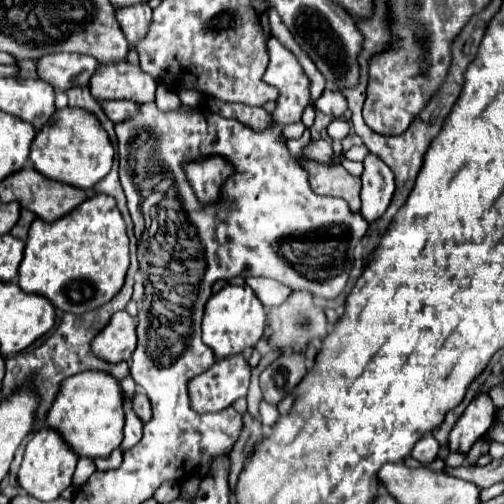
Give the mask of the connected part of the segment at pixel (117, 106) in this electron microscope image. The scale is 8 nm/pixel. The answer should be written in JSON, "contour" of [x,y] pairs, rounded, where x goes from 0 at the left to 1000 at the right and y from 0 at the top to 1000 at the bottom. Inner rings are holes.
{"contour":[[[192,198],[192,202],[204,214],[204,222],[216,230],[216,238],[228,246],[248,234],[260,234],[276,218],[268,202],[252,202],[252,198]]]}

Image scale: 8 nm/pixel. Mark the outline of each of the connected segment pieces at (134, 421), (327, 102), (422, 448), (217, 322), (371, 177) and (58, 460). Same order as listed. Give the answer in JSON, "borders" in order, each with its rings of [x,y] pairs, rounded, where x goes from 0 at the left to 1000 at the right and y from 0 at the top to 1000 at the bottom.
{"borders":[[[[252,810],[252,817],[248,817],[248,869],[240,877],[240,889],[252,893],[252,889],[268,885],[280,873],[280,861],[284,861],[284,837],[272,829],[272,821],[260,810]]],[[[649,171],[645,183],[621,202],[621,210],[625,210],[633,222],[657,230],[657,234],[677,234],[681,222],[688,218],[688,198],[685,198],[681,183],[673,183],[673,179],[661,175],[661,171]]],[[[843,861],[815,893],[815,905],[831,913],[835,921],[851,921],[867,909],[871,901],[871,877],[859,869],[859,861]]],[[[446,567],[438,579],[423,583],[407,603],[403,623],[403,679],[427,698],[427,710],[450,710],[502,694],[526,659],[526,611],[506,587],[506,579],[486,567]]],[[[732,306],[720,325],[724,341],[716,349],[716,429],[736,444],[752,437],[756,425],[764,425],[764,417],[772,413],[784,381],[784,349],[772,329],[756,321],[756,313],[748,313],[744,306]]],[[[85,845],[81,853],[73,853],[62,873],[50,885],[46,897],[46,917],[42,929],[34,937],[34,952],[46,964],[46,972],[62,984],[69,984],[73,992],[85,996],[101,996],[109,988],[117,988],[117,980],[141,964],[141,948],[149,937],[149,925],[157,917],[157,901],[137,893],[137,881],[129,877],[129,869],[121,865],[117,853]]]]}

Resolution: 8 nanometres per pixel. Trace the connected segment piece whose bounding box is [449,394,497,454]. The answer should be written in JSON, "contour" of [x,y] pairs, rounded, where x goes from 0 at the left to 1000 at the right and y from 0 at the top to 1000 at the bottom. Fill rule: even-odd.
{"contour":[[[966,782],[946,786],[891,861],[891,893],[927,901],[935,885],[978,845],[986,813]]]}

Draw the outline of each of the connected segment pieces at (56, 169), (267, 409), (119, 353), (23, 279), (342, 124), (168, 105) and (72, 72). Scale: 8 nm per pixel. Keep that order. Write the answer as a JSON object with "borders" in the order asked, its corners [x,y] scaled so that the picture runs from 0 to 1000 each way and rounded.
{"borders":[[[[129,214],[113,218],[105,234],[97,234],[97,242],[69,266],[62,286],[62,321],[69,337],[81,337],[93,353],[137,361],[137,369],[153,369],[161,377],[181,377],[216,345],[224,325],[224,290],[185,226],[161,214]]],[[[518,798],[514,813],[518,813],[518,837],[522,837],[522,845],[538,849],[538,845],[550,837],[550,829],[554,829],[550,806],[534,806],[530,798]]],[[[248,615],[224,623],[216,647],[192,663],[185,675],[185,702],[212,718],[244,718],[260,714],[260,702],[272,687],[268,635]]],[[[188,385],[161,401],[133,429],[113,440],[89,440],[69,433],[58,452],[58,472],[50,480],[50,512],[38,528],[38,567],[50,579],[81,583],[105,599],[109,611],[141,623],[165,623],[188,615],[216,599],[244,567],[256,532],[256,472],[240,421],[232,417],[228,393],[212,385]]],[[[677,236],[661,238],[649,254],[649,264],[663,286],[677,286],[677,280],[692,266],[692,260],[692,244]]],[[[312,163],[312,194],[308,194],[315,218],[351,218],[351,210],[359,210],[355,190],[327,167],[327,163]]],[[[93,107],[73,119],[73,147],[117,179],[173,171],[196,123],[169,107]]]]}

